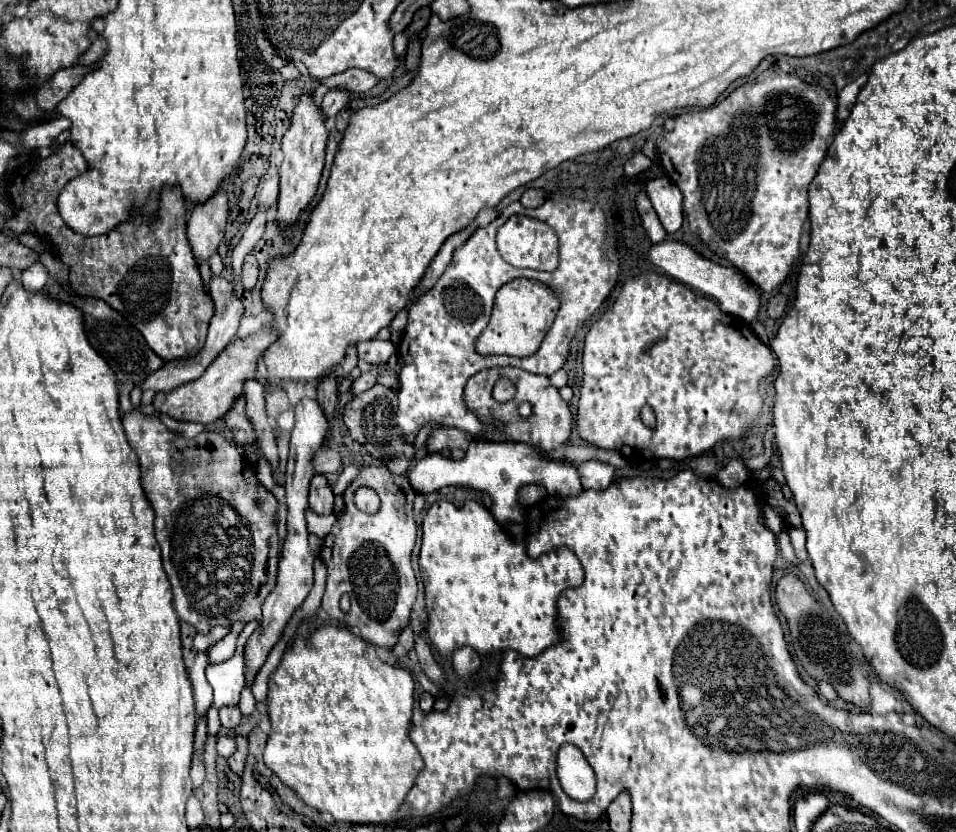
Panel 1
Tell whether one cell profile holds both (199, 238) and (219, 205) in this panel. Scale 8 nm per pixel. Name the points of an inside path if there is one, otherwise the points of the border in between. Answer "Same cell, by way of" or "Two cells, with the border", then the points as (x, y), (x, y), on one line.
Same cell, by way of (205, 219)

